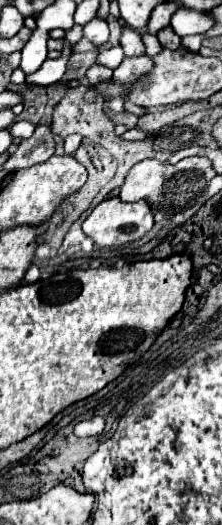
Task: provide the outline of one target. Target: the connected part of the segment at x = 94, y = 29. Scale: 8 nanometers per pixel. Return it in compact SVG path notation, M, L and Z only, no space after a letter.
M95 16L93 20L83 26L83 36L87 40L91 40L93 44L97 46L103 46L107 42L107 36L109 36L109 26L107 20Z

